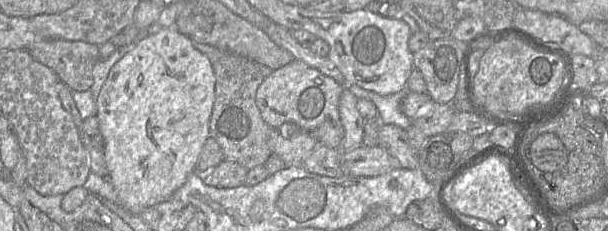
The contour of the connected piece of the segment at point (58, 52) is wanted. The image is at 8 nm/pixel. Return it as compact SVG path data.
M38 40L27 49L41 64L53 70L72 91L87 91L93 85L93 68L99 46L83 41Z

